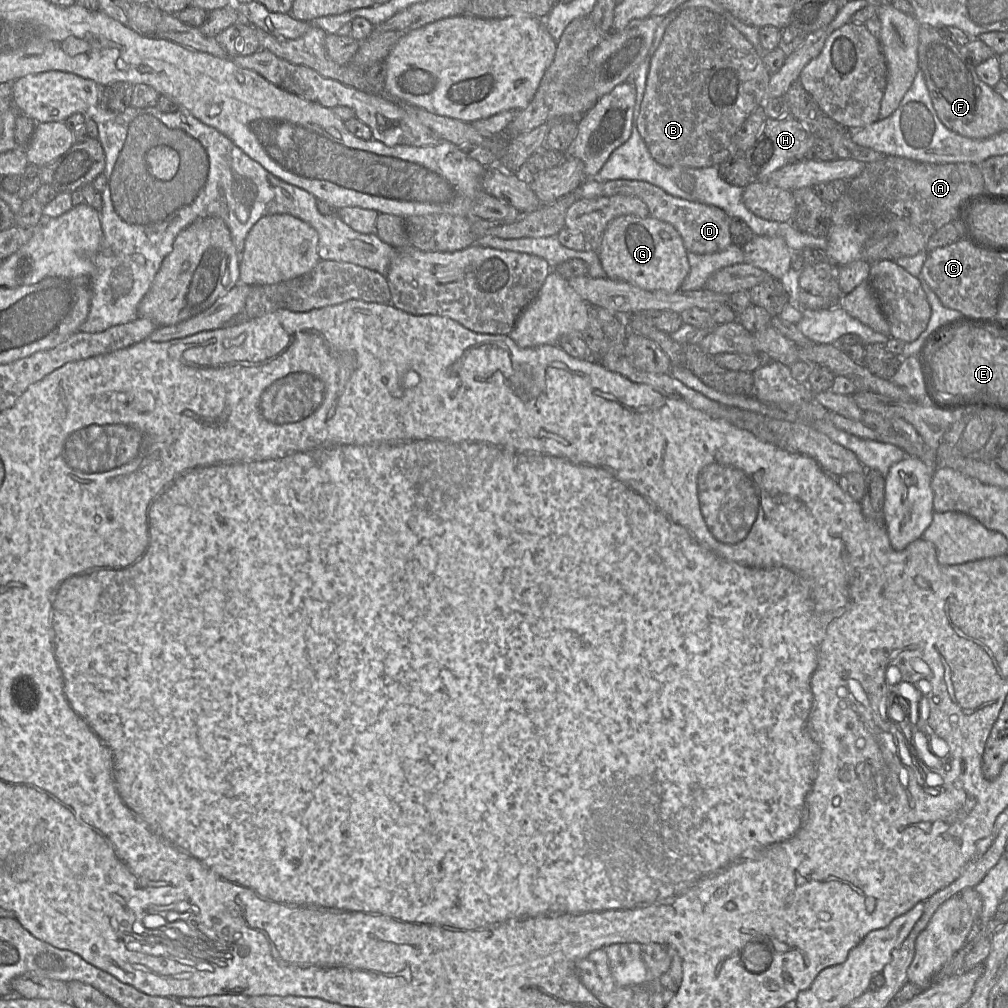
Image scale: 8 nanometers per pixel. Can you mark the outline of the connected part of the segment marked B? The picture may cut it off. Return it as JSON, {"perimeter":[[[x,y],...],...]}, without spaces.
{"perimeter":[[[702,7],[688,8],[677,16],[666,28],[658,49],[650,61],[645,92],[640,105],[637,119],[639,134],[644,140],[653,159],[666,167],[708,168],[719,166],[728,158],[733,157],[739,150],[736,145],[736,132],[746,118],[767,100],[770,73],[766,69],[762,58],[758,55],[748,39],[721,16]]]}

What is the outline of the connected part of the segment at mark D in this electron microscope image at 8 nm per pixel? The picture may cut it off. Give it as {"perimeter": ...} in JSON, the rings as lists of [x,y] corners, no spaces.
{"perimeter":[[[591,178],[586,179],[575,192],[577,192],[579,199],[593,199],[614,195],[638,197],[647,205],[650,217],[669,223],[675,227],[682,237],[687,252],[713,254],[725,250],[732,244],[730,234],[731,218],[725,211],[716,206],[674,197],[666,193],[663,189],[645,181],[624,179],[596,181]]]}

